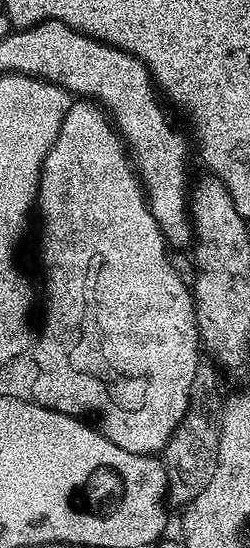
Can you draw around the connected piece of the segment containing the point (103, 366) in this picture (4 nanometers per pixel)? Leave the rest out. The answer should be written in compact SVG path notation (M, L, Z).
M78 99L68 111L68 115L64 115L60 135L56 135L56 143L52 143L42 164L36 201L37 212L38 209L42 212L42 265L46 268L45 291L49 294L46 339L38 350L40 375L37 377L37 397L40 401L46 402L46 405L55 407L55 413L63 413L93 423L110 442L130 454L146 456L157 454L165 448L190 405L191 385L195 379L196 367L200 364L198 355L202 353L201 341L191 288L185 278L178 276L172 269L166 236L162 234L152 215L147 194L128 156L126 142L118 134L114 122L110 120L101 105L89 99Z

